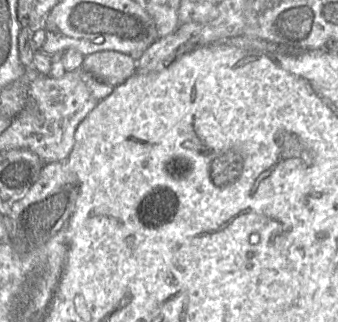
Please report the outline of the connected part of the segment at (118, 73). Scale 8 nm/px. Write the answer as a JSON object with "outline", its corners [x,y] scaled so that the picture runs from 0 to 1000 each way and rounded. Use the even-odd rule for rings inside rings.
{"outline":[[[311,155],[249,174],[240,211],[249,227],[340,270],[402,227],[402,186],[376,168]]]}

